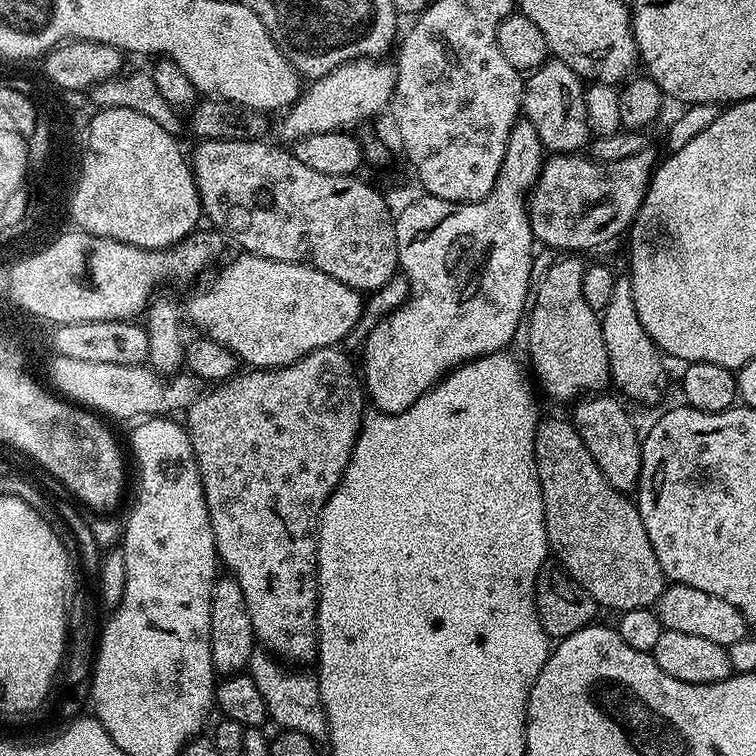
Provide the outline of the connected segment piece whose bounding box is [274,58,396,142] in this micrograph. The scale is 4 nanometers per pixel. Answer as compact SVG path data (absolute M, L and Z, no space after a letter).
M365 58L351 60L348 64L338 66L330 74L315 77L312 84L301 91L295 104L283 113L280 121L275 121L274 132L284 142L295 142L301 136L322 134L323 132L339 132L351 129L351 124L366 120L375 112L380 112L392 103L394 86L396 85L396 66L384 58Z

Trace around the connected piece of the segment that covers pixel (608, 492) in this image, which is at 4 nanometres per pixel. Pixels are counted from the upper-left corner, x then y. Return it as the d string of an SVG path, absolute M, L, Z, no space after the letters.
M541 419L537 423L534 458L551 555L572 575L574 582L582 586L582 590L595 598L601 609L616 608L615 611L621 613L635 608L652 608L656 599L664 593L666 577L654 554L654 546L650 546L650 538L646 534L642 514L636 509L635 499L606 482L602 470L598 470L598 462L590 458L590 450L586 450L586 442L582 442L571 419Z

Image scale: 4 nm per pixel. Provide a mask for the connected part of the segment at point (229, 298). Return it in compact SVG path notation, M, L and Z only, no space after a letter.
M240 254L233 264L228 264L212 281L208 288L196 292L188 300L186 316L203 335L214 342L226 346L236 355L241 365L252 370L261 368L281 368L301 360L308 352L319 348L339 345L356 328L360 315L364 312L365 297L355 288L322 274L322 270L308 264L295 264L281 260L267 260L261 256Z

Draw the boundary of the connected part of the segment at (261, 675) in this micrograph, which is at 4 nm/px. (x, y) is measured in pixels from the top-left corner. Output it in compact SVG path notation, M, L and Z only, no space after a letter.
M256 650L249 658L246 667L247 675L252 677L254 686L258 686L258 694L262 694L262 702L266 702L268 720L280 725L281 729L306 734L314 742L327 737L328 719L320 697L320 682L315 675L299 672L299 667L289 666L281 662L267 650Z

